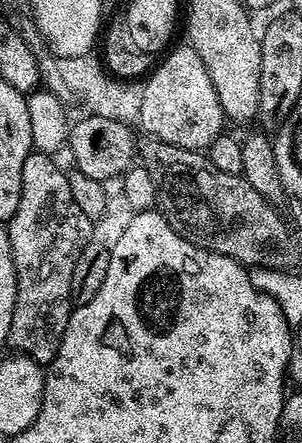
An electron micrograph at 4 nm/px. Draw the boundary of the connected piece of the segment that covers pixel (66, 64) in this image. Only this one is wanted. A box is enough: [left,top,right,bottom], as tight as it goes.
[40,53,144,125]

